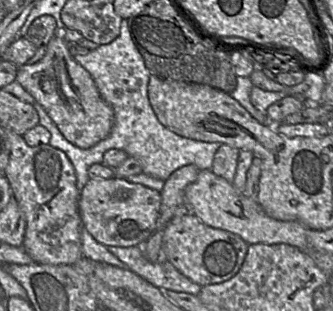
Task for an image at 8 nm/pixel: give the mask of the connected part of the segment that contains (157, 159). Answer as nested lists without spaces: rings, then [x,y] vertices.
[[[122,19],[120,33],[114,41],[99,45],[87,55],[77,55],[74,60],[91,75],[101,97],[114,111],[114,124],[110,134],[89,149],[78,148],[64,138],[39,103],[36,102],[33,107],[38,113],[39,125],[50,133],[48,145],[63,151],[72,163],[79,193],[89,180],[89,167],[93,164],[102,164],[104,153],[110,149],[124,151],[129,157],[140,162],[143,174],[162,181],[166,181],[174,171],[186,165],[194,165],[199,171],[211,169],[220,143],[202,142],[179,136],[157,119],[148,99],[148,82],[151,74],[131,39],[127,19]]]

